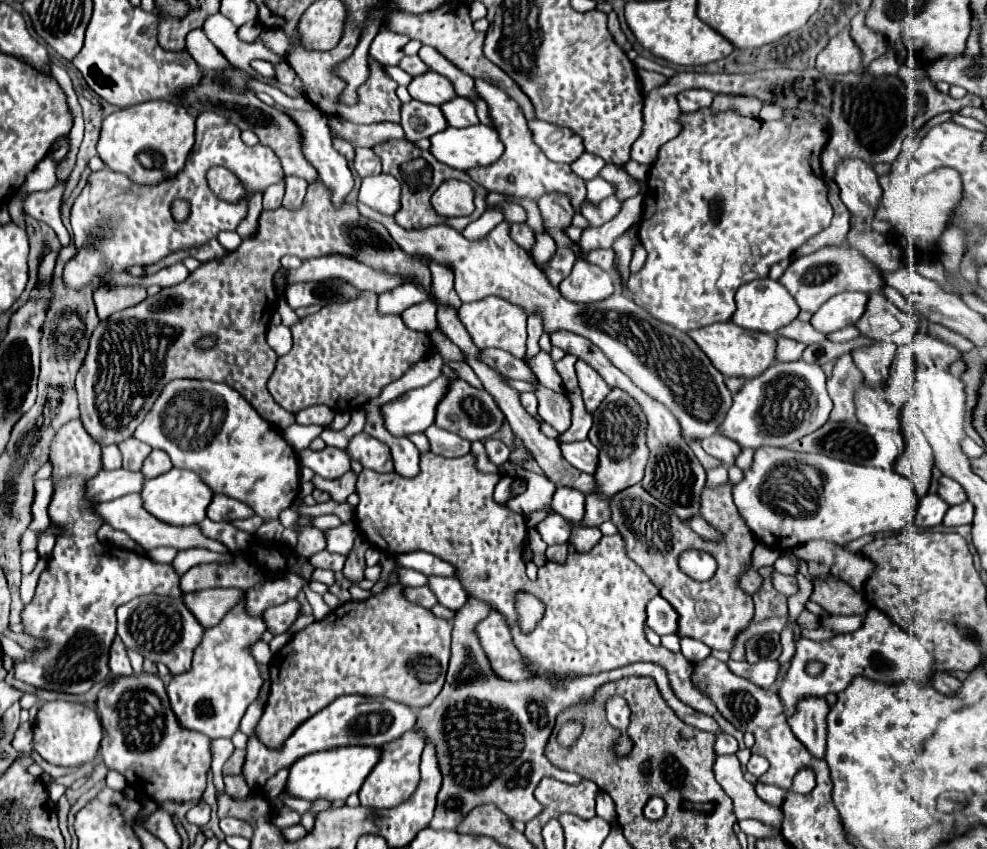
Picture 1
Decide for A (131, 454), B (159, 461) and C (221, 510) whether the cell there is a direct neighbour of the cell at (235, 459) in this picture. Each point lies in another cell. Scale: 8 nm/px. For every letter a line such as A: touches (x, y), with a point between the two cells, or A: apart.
A: touches (142, 441)
B: touches (166, 453)
C: touches (237, 499)

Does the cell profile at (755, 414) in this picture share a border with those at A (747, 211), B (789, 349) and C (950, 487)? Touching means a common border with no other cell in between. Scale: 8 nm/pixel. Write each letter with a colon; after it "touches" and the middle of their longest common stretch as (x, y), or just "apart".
A: apart
B: touches (787, 362)
C: apart

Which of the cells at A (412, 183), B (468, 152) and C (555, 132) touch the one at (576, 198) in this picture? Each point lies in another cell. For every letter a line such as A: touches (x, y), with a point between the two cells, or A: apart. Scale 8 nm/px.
A: touches (476, 181)
B: touches (498, 158)
C: touches (541, 149)

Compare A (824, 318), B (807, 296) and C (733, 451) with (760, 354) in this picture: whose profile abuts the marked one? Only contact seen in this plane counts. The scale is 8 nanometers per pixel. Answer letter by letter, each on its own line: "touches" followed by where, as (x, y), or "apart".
A: apart
B: apart
C: apart

